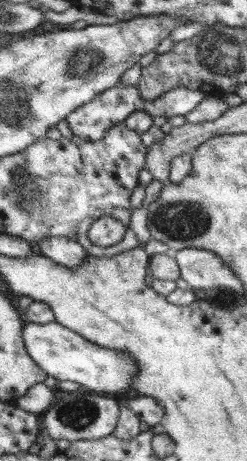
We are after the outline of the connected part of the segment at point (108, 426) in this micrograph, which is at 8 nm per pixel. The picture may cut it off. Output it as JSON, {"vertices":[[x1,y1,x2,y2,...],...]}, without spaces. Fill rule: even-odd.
{"vertices":[[79,388,76,392,57,392,57,400,42,417,48,434,55,440,66,439,70,442,99,439,113,434,117,428,119,403,106,394,92,394,88,389]]}

